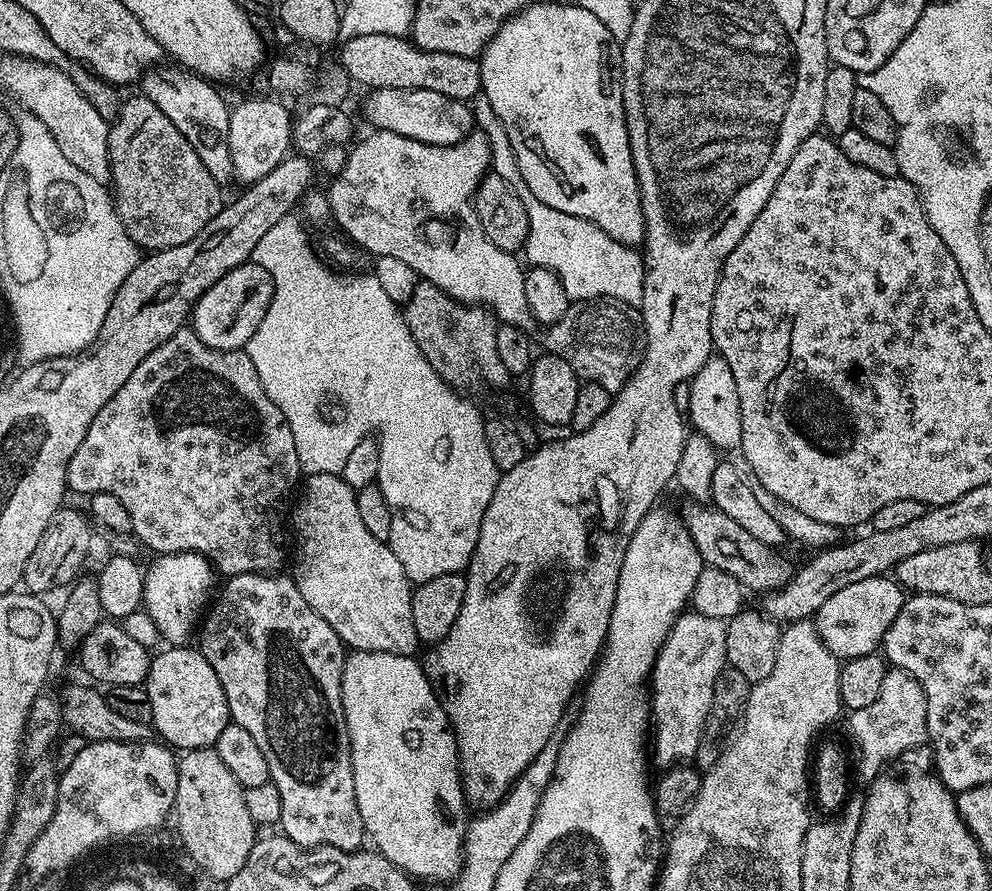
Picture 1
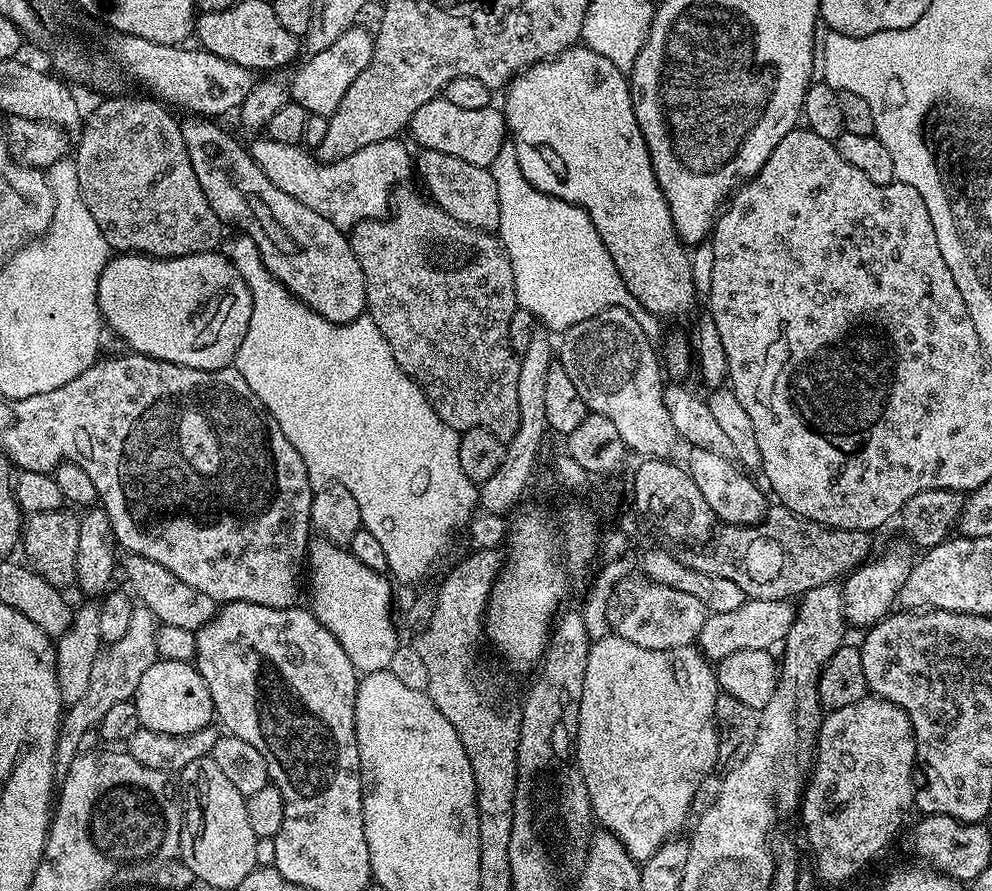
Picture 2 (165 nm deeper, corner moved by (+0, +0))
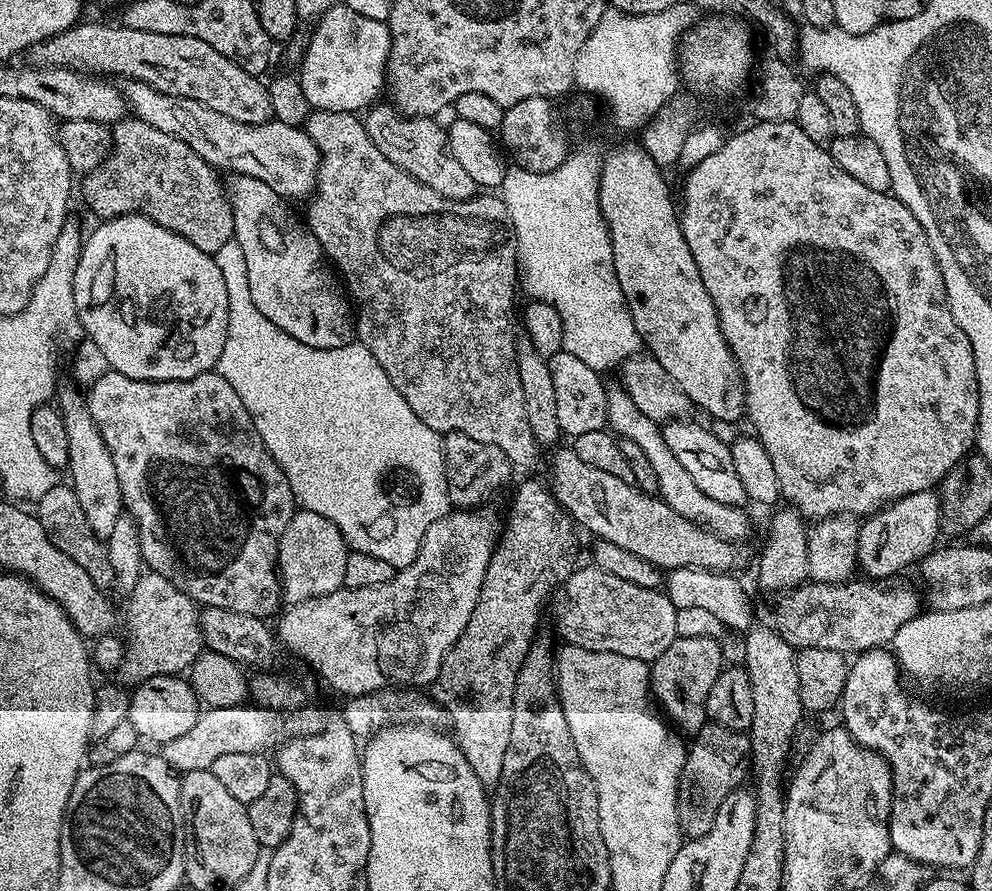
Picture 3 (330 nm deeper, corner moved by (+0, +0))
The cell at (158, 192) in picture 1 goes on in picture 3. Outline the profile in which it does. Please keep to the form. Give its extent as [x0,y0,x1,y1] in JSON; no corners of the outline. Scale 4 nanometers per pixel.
[58,118,234,254]

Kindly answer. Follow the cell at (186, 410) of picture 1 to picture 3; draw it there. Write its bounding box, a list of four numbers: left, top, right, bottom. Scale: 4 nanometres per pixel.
[86,370,298,618]

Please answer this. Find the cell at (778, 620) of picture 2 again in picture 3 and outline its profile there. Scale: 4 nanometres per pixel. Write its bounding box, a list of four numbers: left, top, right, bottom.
[649,635,725,734]

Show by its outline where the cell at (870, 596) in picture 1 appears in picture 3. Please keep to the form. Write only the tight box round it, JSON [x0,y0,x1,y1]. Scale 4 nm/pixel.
[858,490,941,581]

